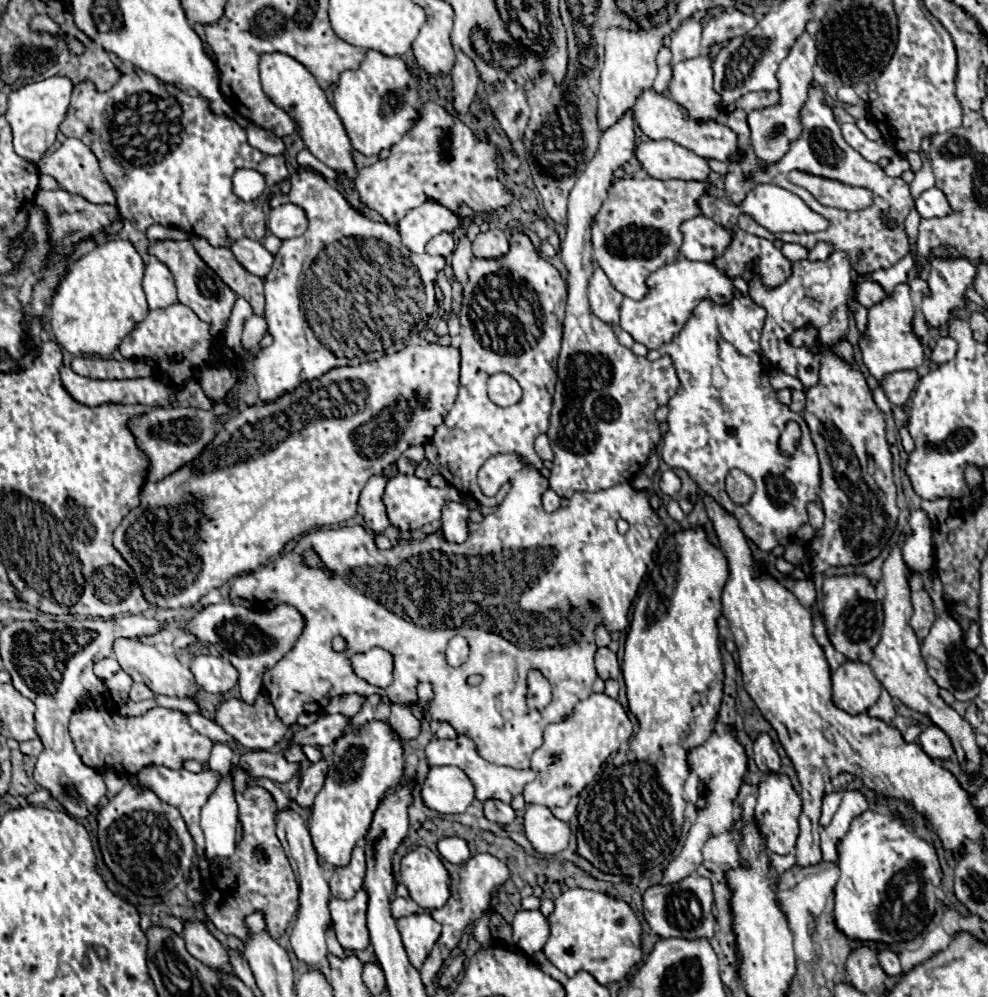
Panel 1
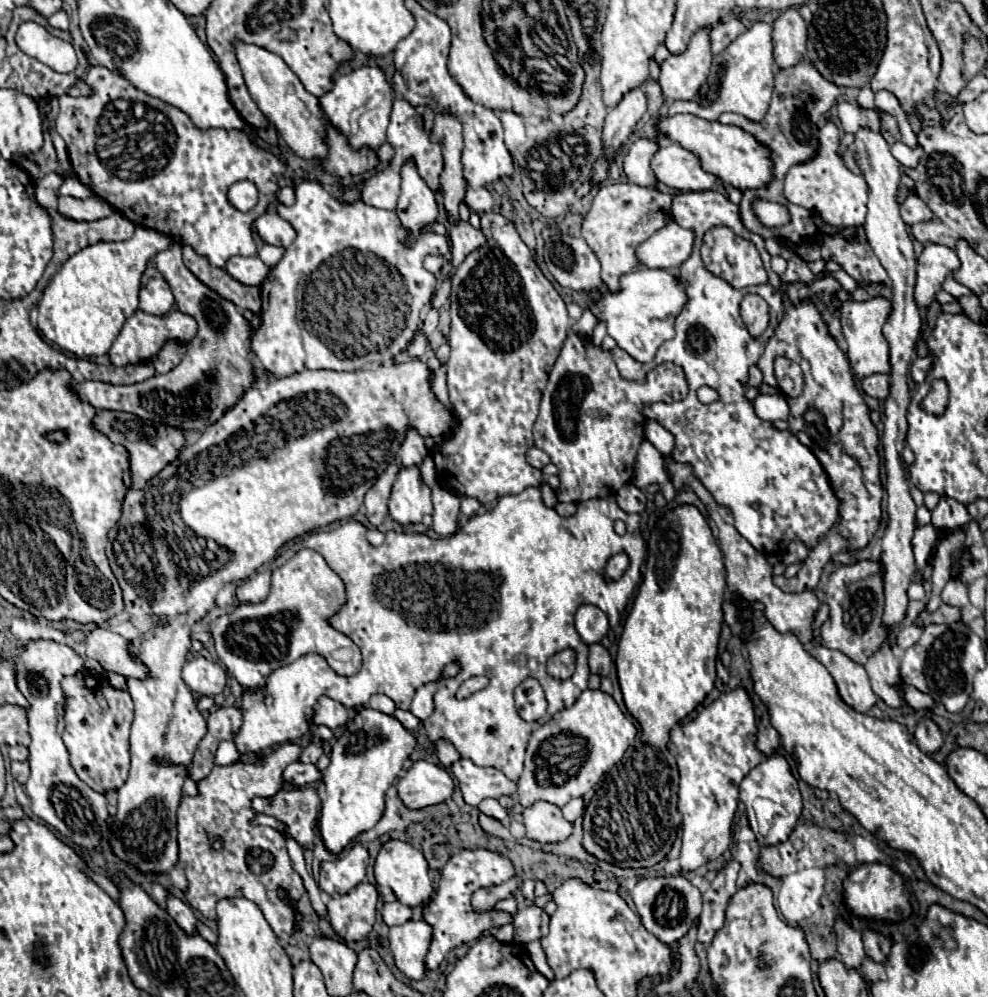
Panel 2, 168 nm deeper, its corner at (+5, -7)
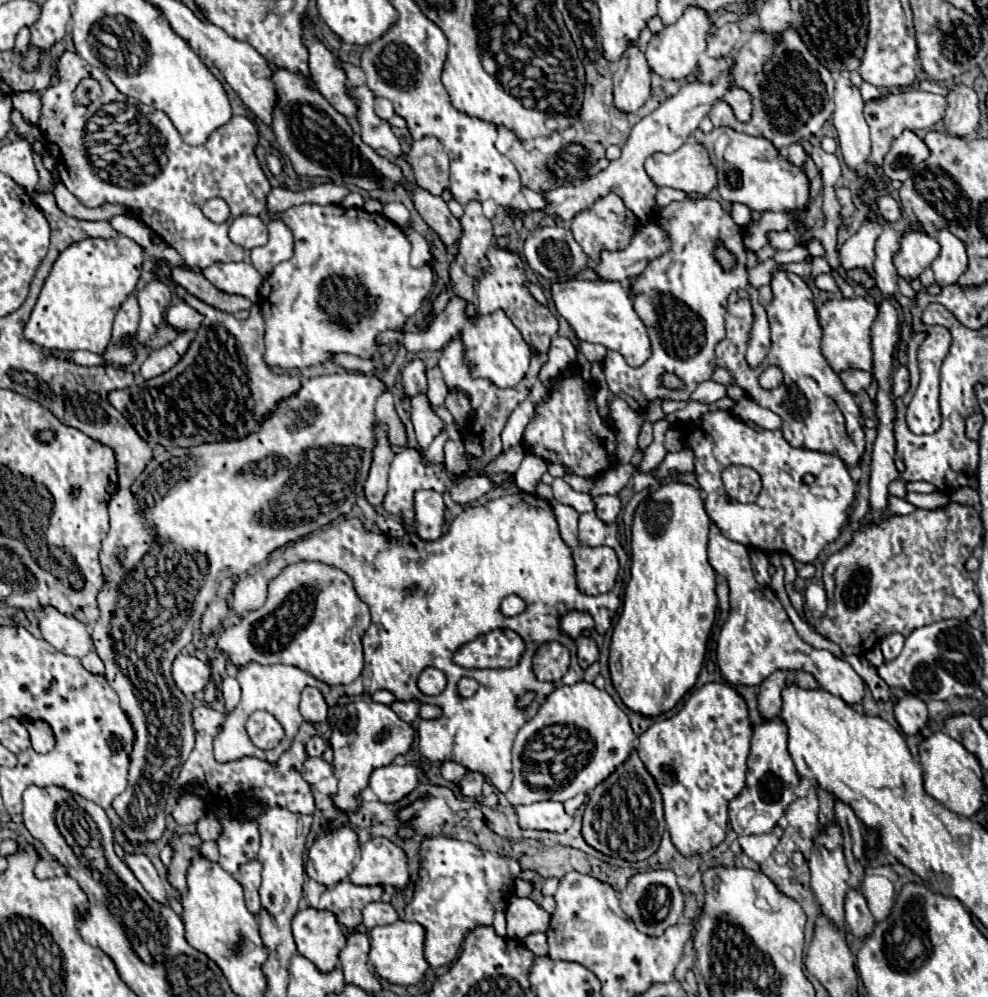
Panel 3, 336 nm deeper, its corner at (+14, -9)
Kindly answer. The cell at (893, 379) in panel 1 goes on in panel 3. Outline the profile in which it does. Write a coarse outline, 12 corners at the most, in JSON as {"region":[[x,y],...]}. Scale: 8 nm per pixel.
{"region":[[846,369],[838,373],[850,393],[858,393],[872,383],[870,371]]}

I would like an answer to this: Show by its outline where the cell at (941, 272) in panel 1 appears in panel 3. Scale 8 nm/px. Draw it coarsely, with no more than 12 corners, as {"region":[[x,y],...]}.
{"region":[[908,225],[894,255],[900,277],[914,279],[938,257],[934,237]]}

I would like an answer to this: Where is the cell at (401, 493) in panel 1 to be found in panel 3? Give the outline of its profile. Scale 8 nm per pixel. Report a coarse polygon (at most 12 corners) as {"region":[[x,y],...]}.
{"region":[[404,447],[390,465],[384,509],[392,515],[414,507],[426,489],[418,449]]}

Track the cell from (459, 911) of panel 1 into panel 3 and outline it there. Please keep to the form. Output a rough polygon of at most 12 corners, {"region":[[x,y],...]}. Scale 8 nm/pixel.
{"region":[[446,835],[420,845],[406,919],[430,967],[506,909],[508,857]]}

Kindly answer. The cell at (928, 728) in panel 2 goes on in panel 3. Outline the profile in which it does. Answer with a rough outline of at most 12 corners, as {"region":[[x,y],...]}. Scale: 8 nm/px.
{"region":[[904,693],[894,717],[906,735],[918,733],[928,721],[922,699]]}

